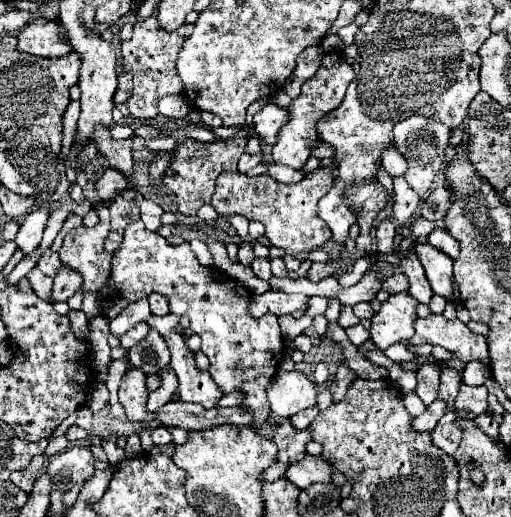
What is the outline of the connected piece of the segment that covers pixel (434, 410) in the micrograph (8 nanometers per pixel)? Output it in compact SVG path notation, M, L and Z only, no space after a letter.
M434 401L420 417L412 419L412 429L416 433L432 433L434 427L436 427L436 423L440 421L444 409L446 409L446 403L444 401Z

